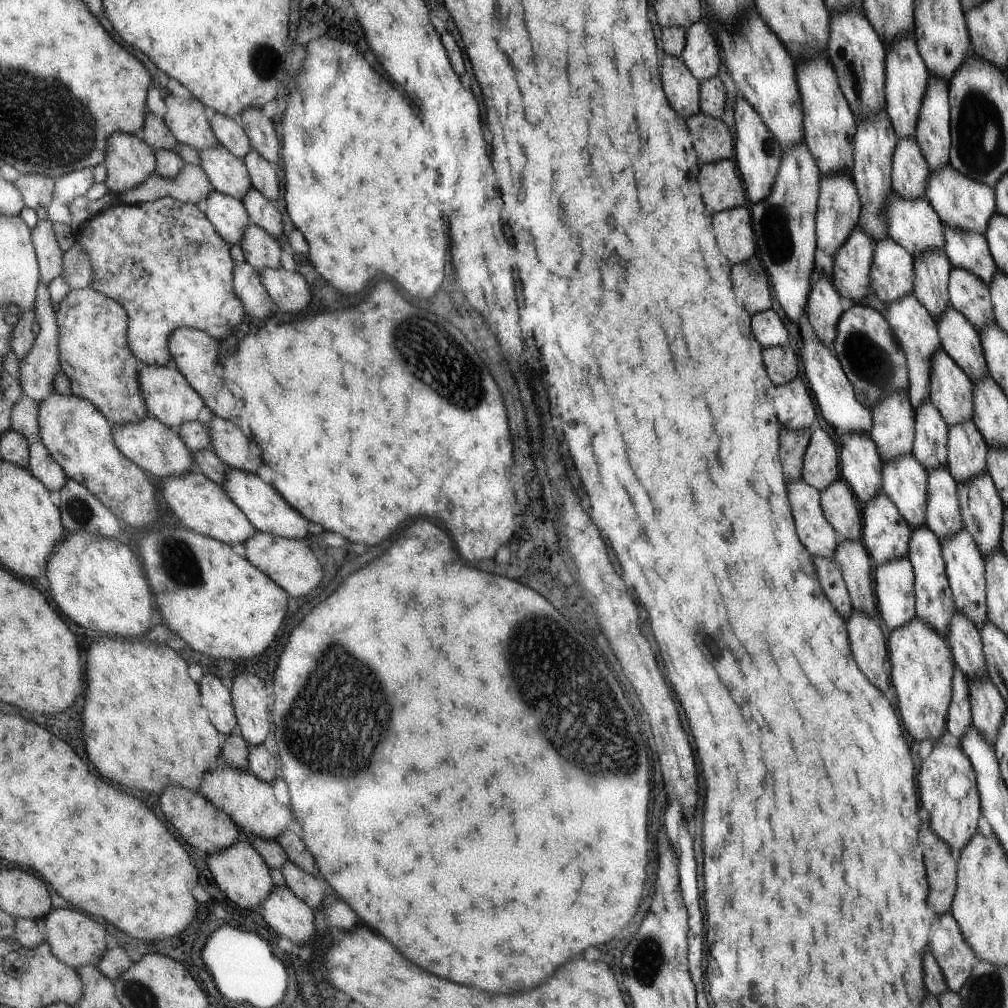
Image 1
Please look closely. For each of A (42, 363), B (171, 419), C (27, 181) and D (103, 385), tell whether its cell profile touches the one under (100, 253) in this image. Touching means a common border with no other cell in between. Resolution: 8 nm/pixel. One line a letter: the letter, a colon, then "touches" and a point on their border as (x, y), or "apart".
A: apart
B: touches (157, 365)
C: apart
D: touches (130, 322)

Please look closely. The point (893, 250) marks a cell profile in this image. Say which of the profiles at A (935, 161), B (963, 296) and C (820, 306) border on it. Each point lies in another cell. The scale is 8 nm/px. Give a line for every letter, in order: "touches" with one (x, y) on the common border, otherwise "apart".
A: apart
B: apart
C: apart

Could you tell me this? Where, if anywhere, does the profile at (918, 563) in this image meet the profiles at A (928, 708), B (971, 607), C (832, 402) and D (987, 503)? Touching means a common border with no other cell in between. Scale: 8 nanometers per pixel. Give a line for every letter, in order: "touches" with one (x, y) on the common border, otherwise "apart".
A: touches (930, 625)
B: touches (945, 574)
C: apart
D: apart

